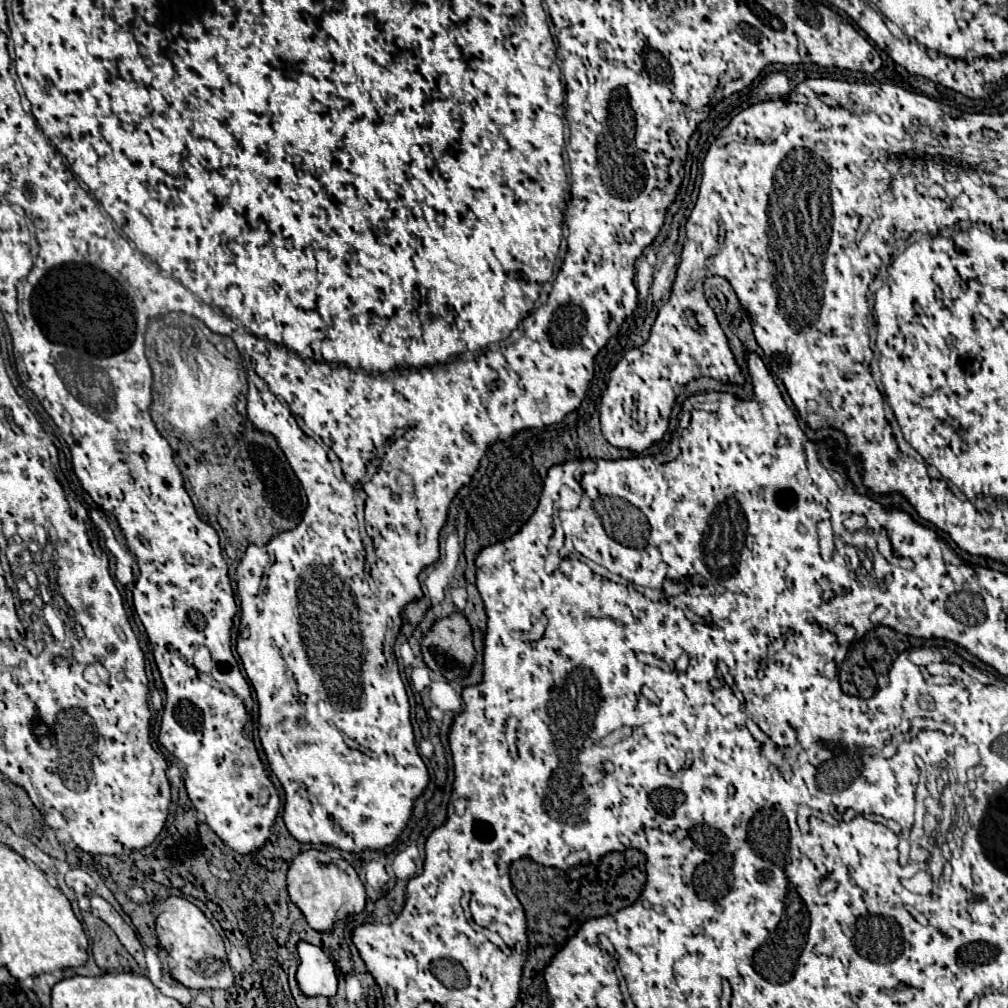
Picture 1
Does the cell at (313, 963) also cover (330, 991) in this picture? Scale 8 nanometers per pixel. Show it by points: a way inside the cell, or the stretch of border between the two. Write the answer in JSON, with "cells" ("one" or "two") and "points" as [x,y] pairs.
{"cells":"one","points":[[325,976]]}

